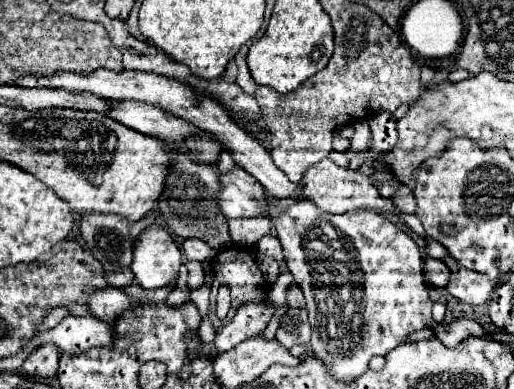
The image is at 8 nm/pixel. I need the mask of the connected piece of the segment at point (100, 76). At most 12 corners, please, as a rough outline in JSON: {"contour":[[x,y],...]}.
{"contour":[[147,72],[23,76],[25,88],[137,100],[215,134],[273,198],[305,200],[219,102]]}

